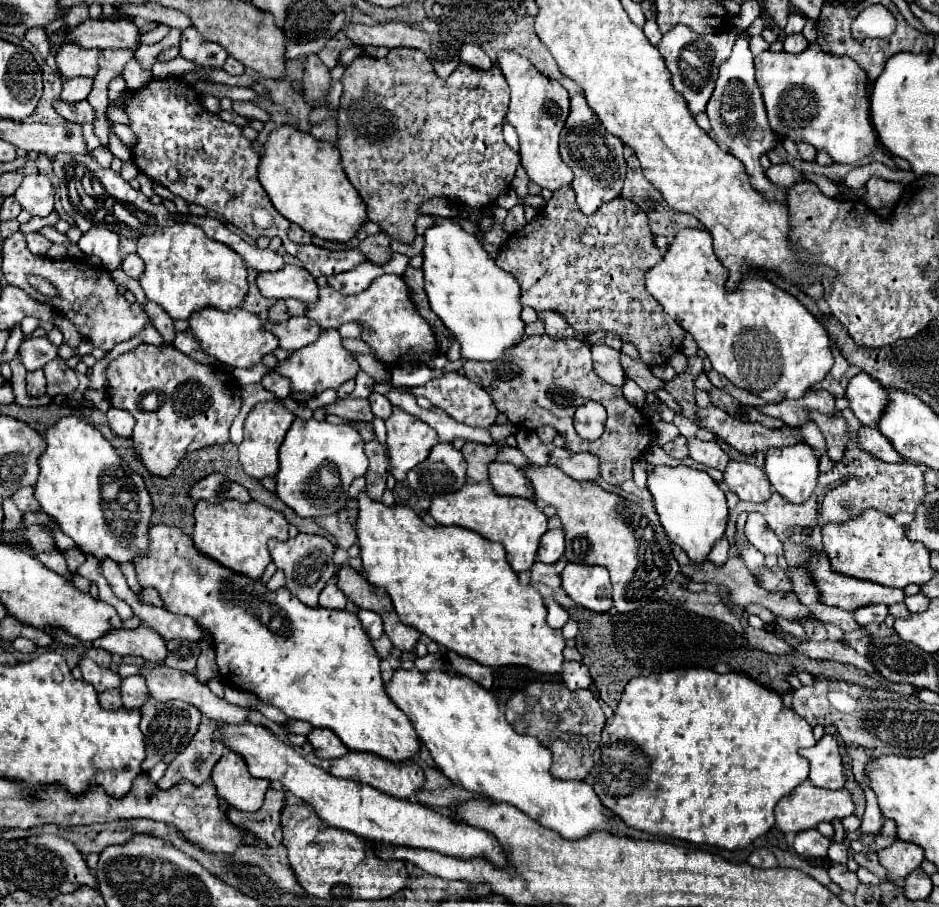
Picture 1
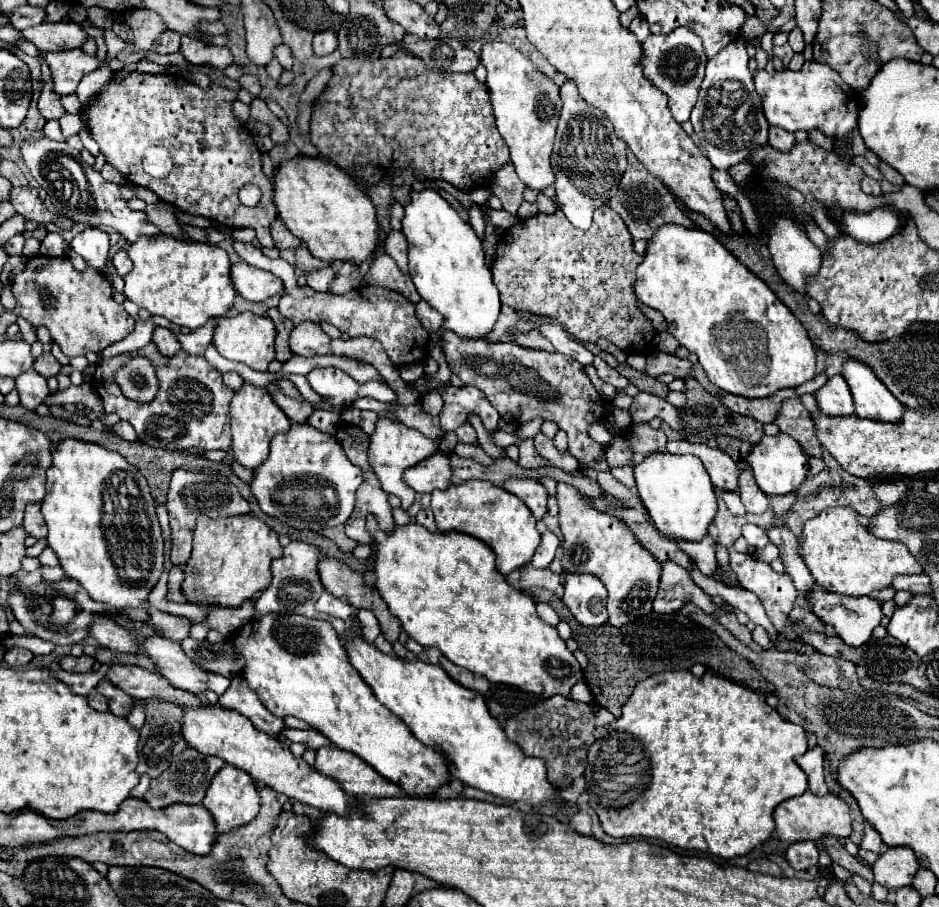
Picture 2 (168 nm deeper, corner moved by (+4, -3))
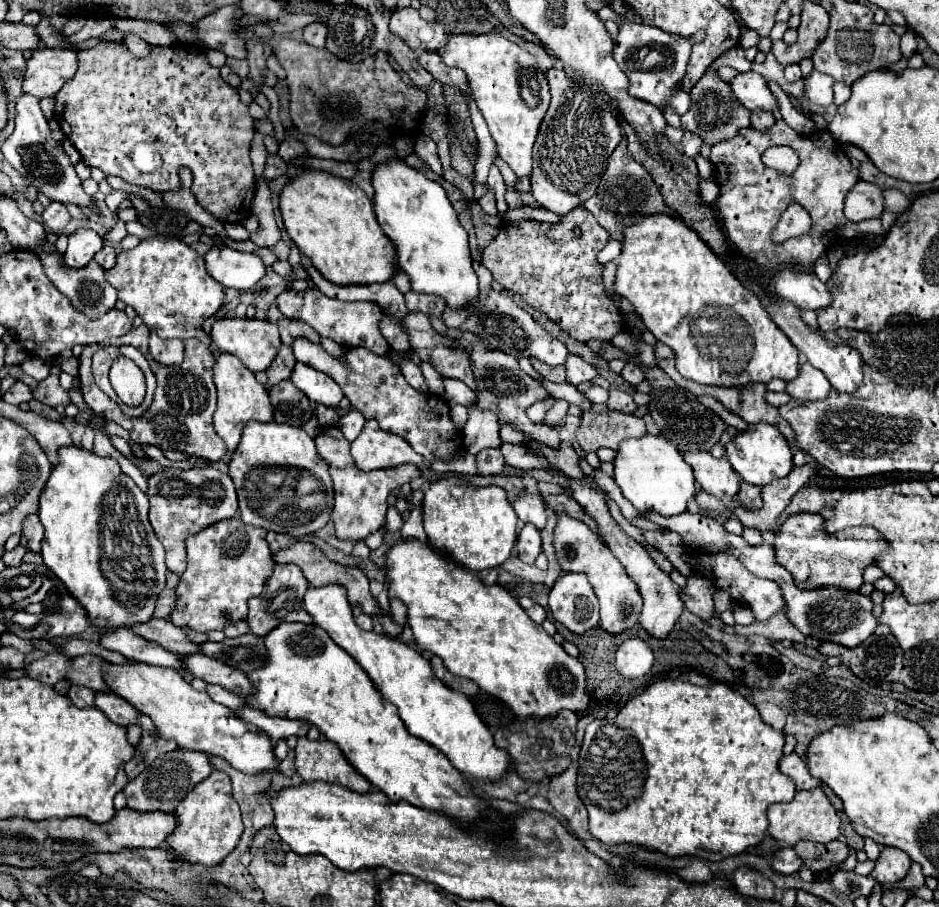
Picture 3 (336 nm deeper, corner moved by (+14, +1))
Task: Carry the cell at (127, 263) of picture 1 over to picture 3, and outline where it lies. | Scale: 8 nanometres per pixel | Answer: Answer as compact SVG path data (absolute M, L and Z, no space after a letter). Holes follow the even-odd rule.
M104 246L96 256L94 260L104 268L104 270L110 270L114 264L116 264L116 250L112 246Z

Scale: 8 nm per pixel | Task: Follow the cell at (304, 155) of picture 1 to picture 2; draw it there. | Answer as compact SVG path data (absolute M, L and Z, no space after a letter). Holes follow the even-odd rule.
M296 156L290 160L284 160L276 166L274 174L274 206L278 210L278 216L286 224L286 228L298 236L312 256L322 260L352 260L356 264L370 258L380 242L378 224L376 224L376 208L366 198L366 194L356 186L356 182L338 166L324 158L310 158L310 156Z

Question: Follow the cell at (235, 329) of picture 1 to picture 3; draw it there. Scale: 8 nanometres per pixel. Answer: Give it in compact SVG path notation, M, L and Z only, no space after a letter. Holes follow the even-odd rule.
M222 318L214 322L212 326L212 342L218 346L218 350L234 354L248 370L260 372L268 370L274 362L278 348L280 348L280 334L278 326L270 324L268 320L256 320L256 318Z

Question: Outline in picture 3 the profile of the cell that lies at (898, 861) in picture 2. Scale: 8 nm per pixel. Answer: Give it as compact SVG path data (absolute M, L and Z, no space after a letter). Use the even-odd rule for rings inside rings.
M884 848L880 858L876 860L876 868L872 870L872 876L880 884L894 884L902 880L910 870L910 856L898 848Z

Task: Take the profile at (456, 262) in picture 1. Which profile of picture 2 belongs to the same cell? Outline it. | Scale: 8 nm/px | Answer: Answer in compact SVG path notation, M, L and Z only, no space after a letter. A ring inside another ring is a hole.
M424 190L424 192L412 192L412 202L404 208L404 220L402 220L402 232L408 240L408 260L410 260L410 276L412 282L422 296L434 310L438 310L444 316L444 322L440 326L440 332L456 332L462 338L484 338L492 332L498 314L500 314L500 294L498 288L492 282L492 272L486 266L484 250L480 244L480 238L472 230L472 226L456 214L456 210L436 192L436 190Z

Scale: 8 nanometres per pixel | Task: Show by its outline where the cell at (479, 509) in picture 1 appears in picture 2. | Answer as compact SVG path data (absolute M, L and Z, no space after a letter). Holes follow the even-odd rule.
M466 480L458 486L450 486L448 490L434 490L432 512L440 532L464 532L488 544L496 552L496 568L504 576L514 568L528 564L540 544L536 518L532 518L528 506L514 494L486 480Z

